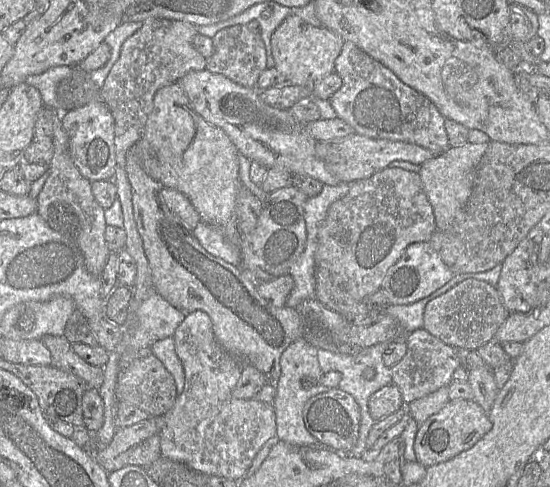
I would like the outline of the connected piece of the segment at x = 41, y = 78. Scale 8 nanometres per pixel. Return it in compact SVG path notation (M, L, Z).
M56 66L41 74L29 76L25 82L40 92L45 107L60 111L56 90L59 83L68 78L72 72L73 66Z

